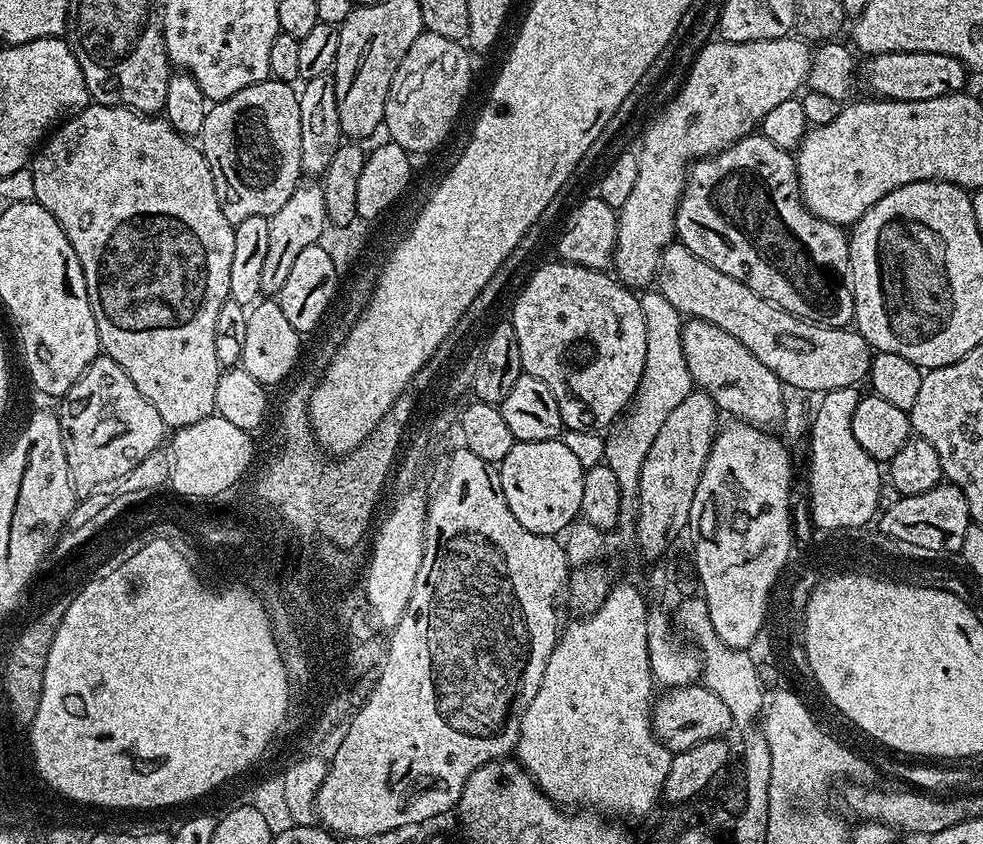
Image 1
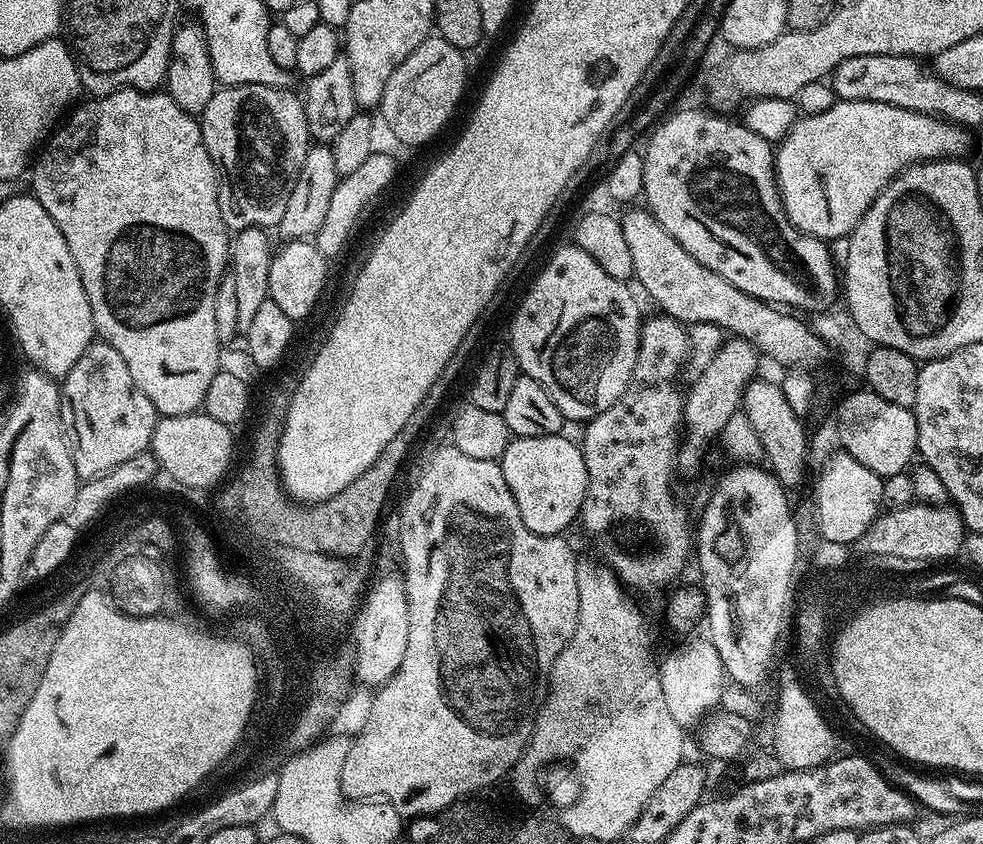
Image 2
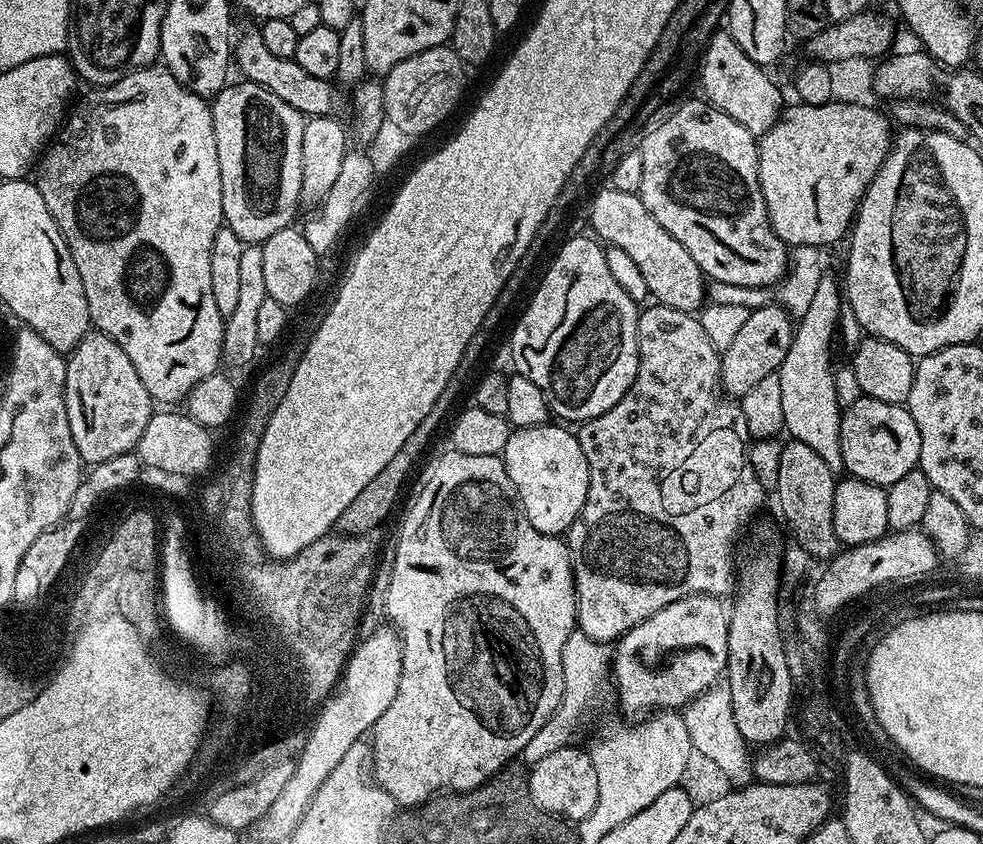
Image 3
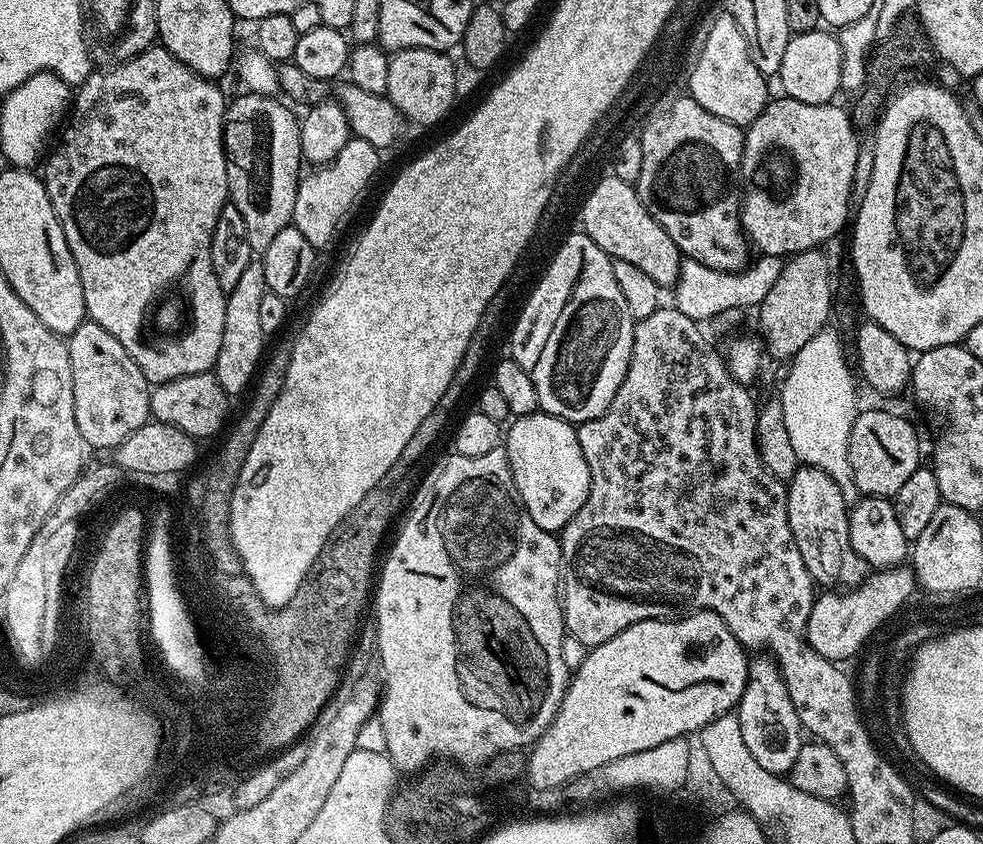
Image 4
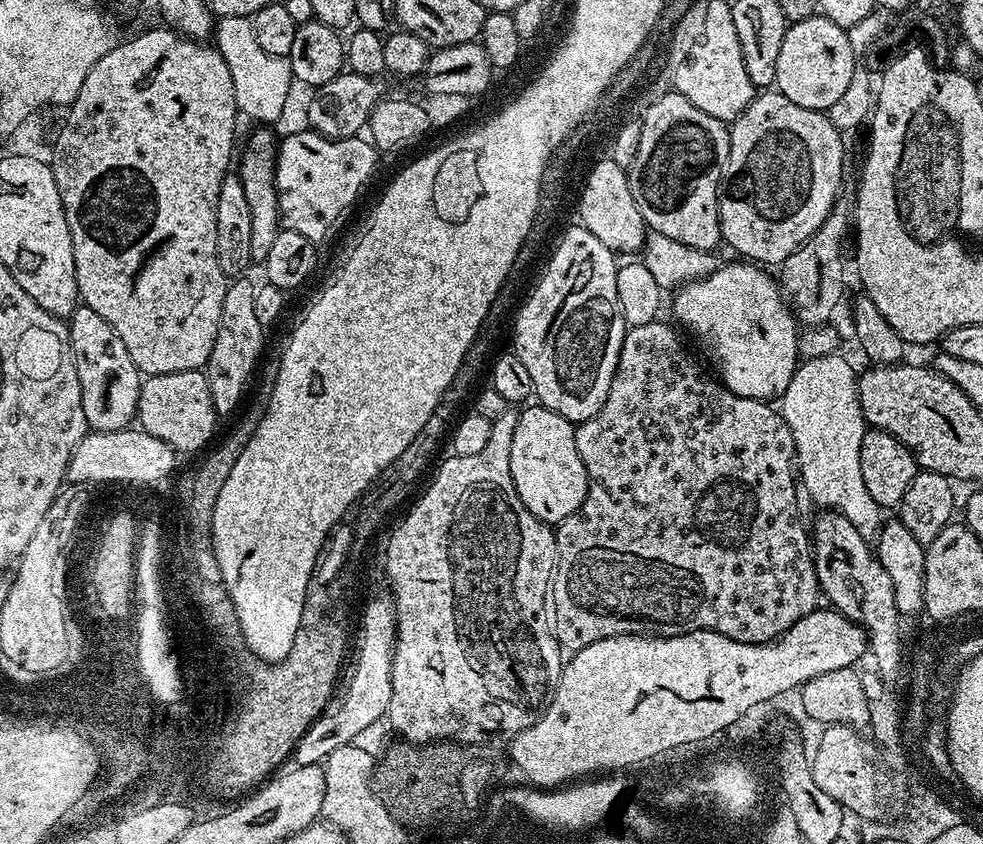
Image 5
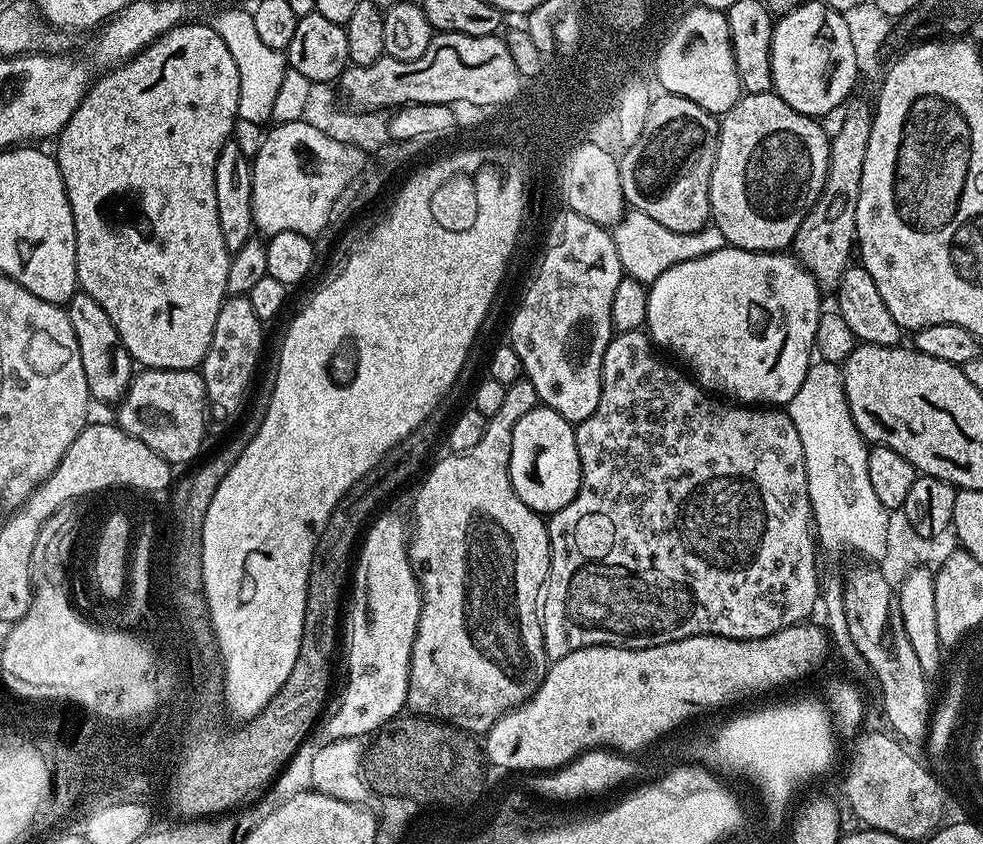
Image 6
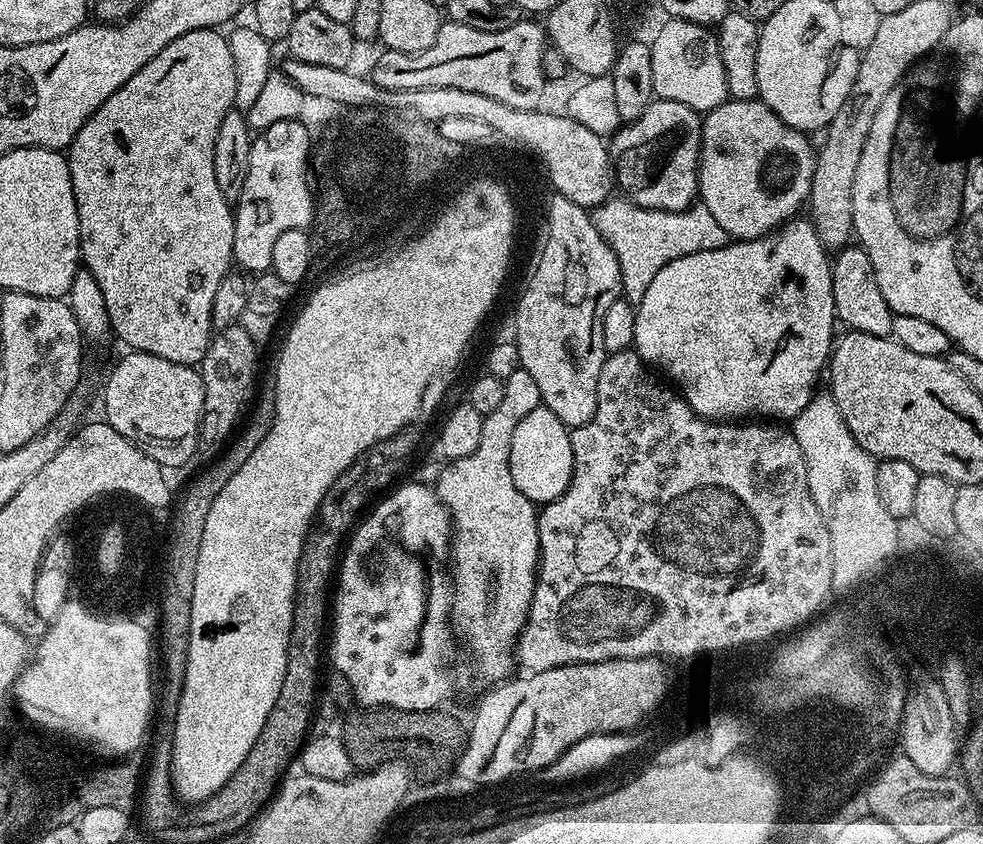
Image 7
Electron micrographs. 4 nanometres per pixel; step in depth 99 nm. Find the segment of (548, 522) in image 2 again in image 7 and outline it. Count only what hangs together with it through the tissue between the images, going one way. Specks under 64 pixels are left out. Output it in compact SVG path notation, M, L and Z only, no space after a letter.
M543 406L530 410L522 422L518 422L518 430L514 430L514 438L510 442L510 474L514 478L514 486L526 494L526 498L543 506L557 498L570 486L574 454L572 438L568 425L563 424L549 408Z

